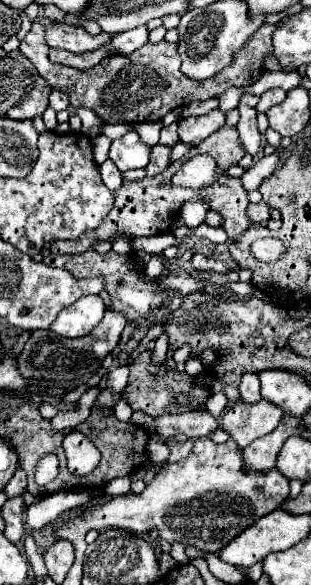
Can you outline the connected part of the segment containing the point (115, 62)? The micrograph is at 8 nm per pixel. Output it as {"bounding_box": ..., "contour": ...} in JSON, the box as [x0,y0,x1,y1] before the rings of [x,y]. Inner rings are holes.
{"bounding_box":[20,23,276,123],"contour":[[[34,23],[30,33],[20,43],[20,53],[28,57],[38,73],[48,81],[52,89],[58,89],[70,97],[70,105],[92,109],[98,117],[102,117],[106,123],[142,123],[142,121],[160,121],[170,109],[188,105],[192,101],[204,101],[210,97],[220,97],[230,87],[246,87],[252,85],[260,75],[264,73],[264,55],[272,53],[272,31],[276,25],[262,25],[244,49],[236,53],[236,61],[228,65],[228,69],[222,69],[216,77],[210,77],[208,81],[192,81],[190,77],[184,77],[180,71],[180,55],[178,45],[160,41],[160,43],[146,43],[144,47],[136,49],[128,55],[114,55],[102,59],[92,69],[74,69],[66,65],[52,63],[48,59],[48,47],[44,45],[44,27],[40,23]]]}

